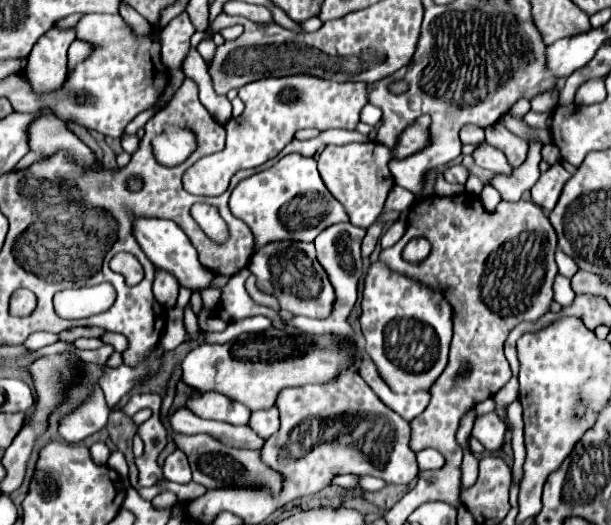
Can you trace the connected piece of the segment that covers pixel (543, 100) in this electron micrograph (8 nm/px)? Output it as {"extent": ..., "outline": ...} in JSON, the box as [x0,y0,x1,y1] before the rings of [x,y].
{"extent":[532,90,558,112],"outline":[[[558,90],[556,92],[544,92],[540,96],[536,96],[532,100],[532,110],[534,112],[546,112],[546,110],[552,110],[554,104],[558,100]]]}

